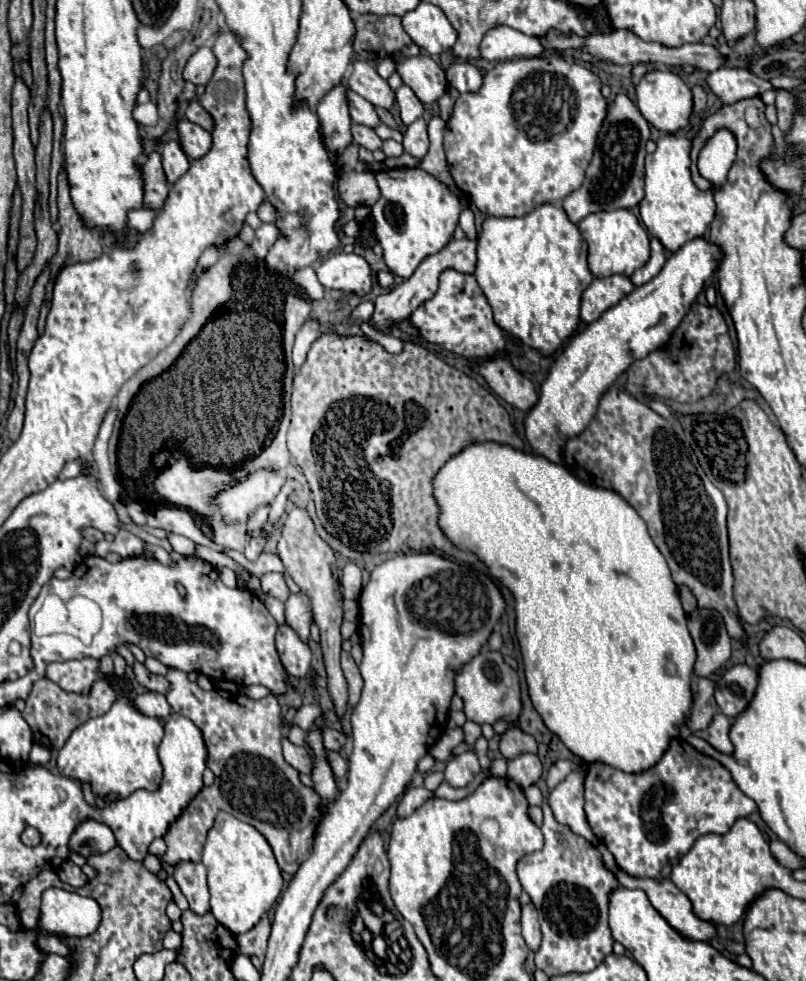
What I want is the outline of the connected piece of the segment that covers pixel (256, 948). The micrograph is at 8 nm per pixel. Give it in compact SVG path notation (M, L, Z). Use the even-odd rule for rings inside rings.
M262 916L260 922L252 930L248 930L246 934L238 936L240 954L264 958L268 936L270 936L270 920L268 920L268 916Z

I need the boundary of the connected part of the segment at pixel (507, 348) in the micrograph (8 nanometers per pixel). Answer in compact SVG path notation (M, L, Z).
M444 270L436 296L419 306L411 314L410 321L418 328L422 338L464 358L494 358L500 352L522 354L522 348L514 338L506 338L504 330L500 334L500 326L492 318L492 308L472 274Z

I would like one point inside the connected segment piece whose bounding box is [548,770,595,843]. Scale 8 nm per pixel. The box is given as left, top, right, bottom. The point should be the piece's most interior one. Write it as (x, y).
(567, 801)

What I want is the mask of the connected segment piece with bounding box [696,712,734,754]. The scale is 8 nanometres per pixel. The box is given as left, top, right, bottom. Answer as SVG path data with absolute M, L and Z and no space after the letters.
M718 712L718 714L714 714L710 726L708 726L706 730L700 730L696 736L704 738L706 742L710 742L710 744L712 744L716 750L720 750L720 752L732 754L732 752L734 752L734 746L732 746L730 738L728 738L730 724L732 724L730 718L724 716L722 712Z

